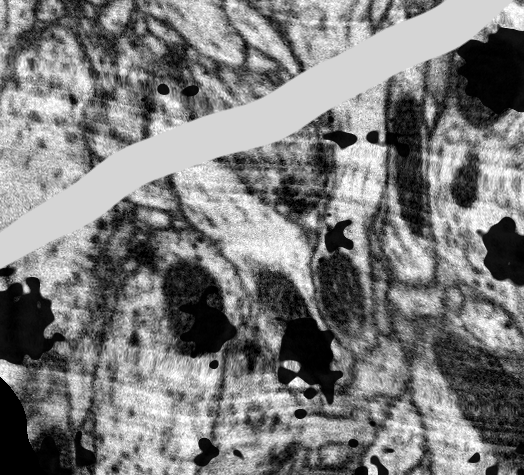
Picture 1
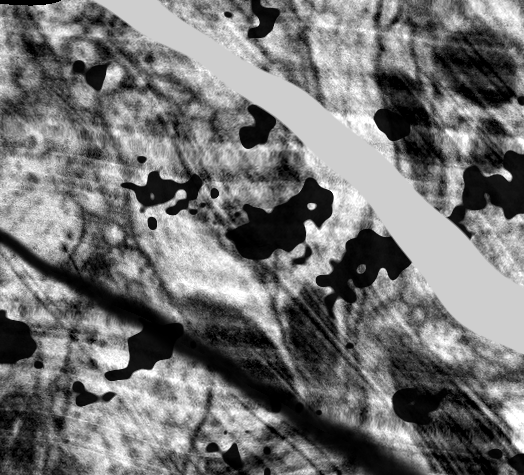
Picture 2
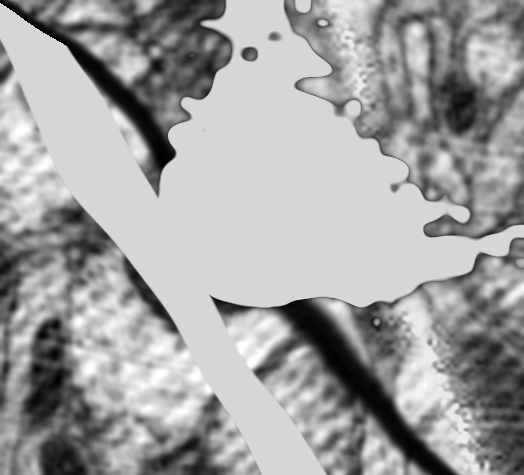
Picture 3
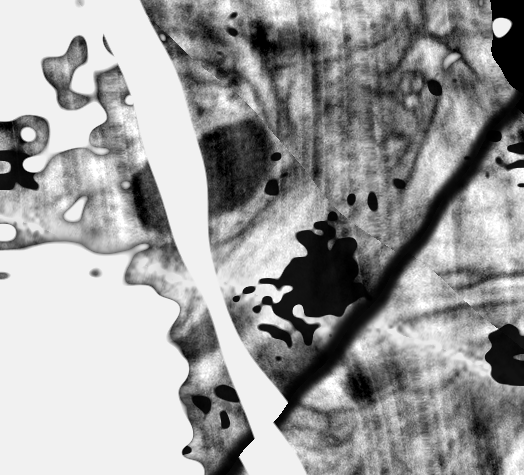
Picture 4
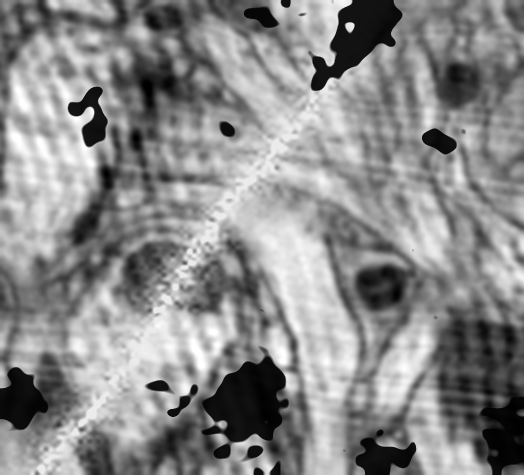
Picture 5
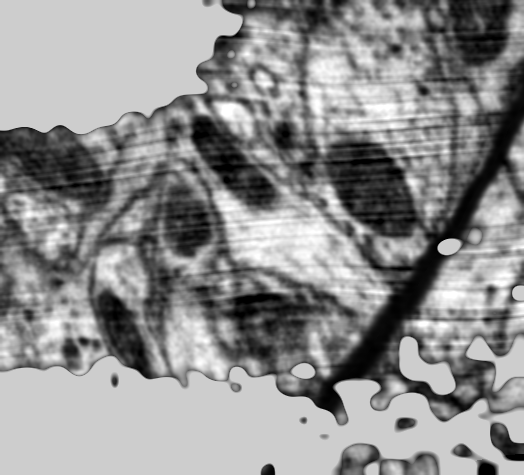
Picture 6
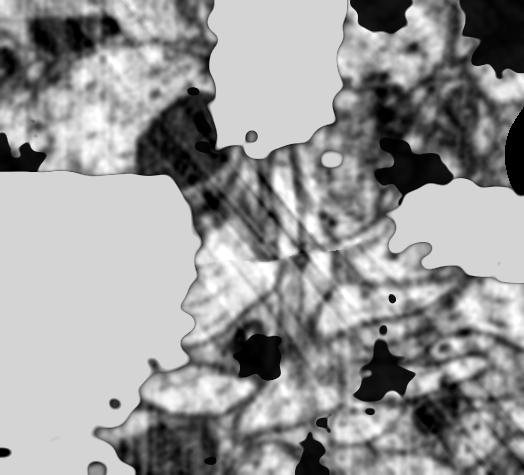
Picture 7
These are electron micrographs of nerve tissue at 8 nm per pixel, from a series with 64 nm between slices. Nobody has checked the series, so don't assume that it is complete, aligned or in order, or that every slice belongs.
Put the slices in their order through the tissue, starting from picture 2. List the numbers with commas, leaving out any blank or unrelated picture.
2, 1, 6, 4, 5, 7, 3

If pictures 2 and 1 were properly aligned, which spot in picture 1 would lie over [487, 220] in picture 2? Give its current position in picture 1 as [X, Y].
[476, 259]

